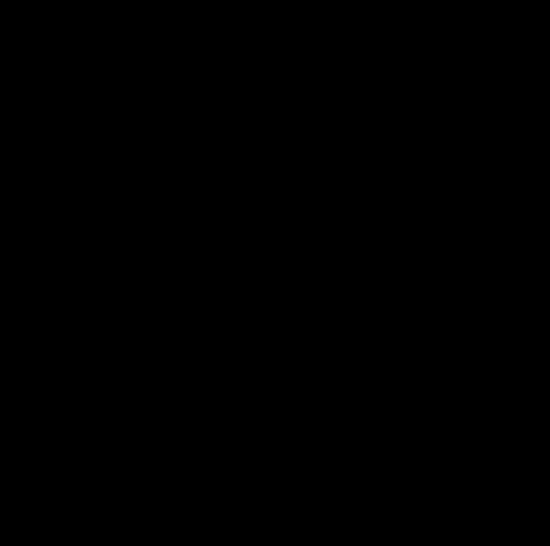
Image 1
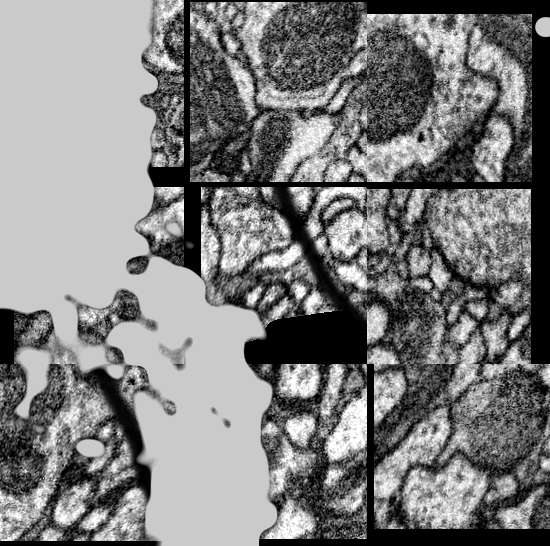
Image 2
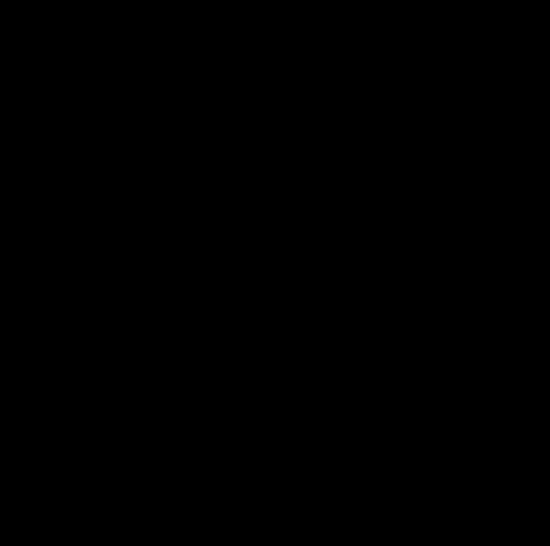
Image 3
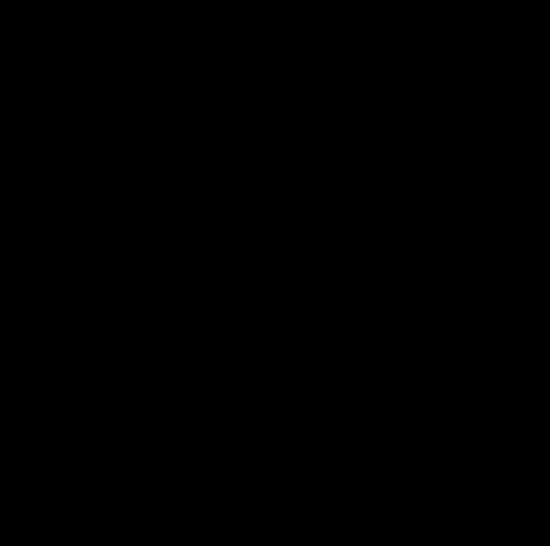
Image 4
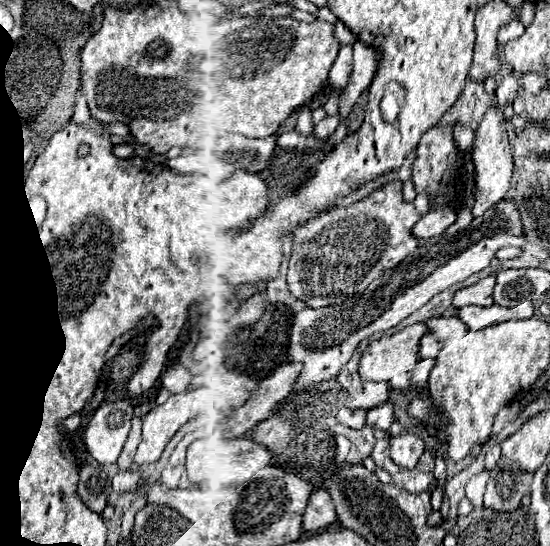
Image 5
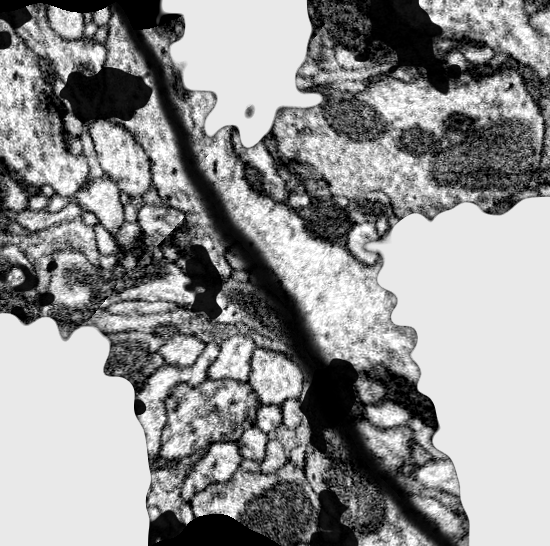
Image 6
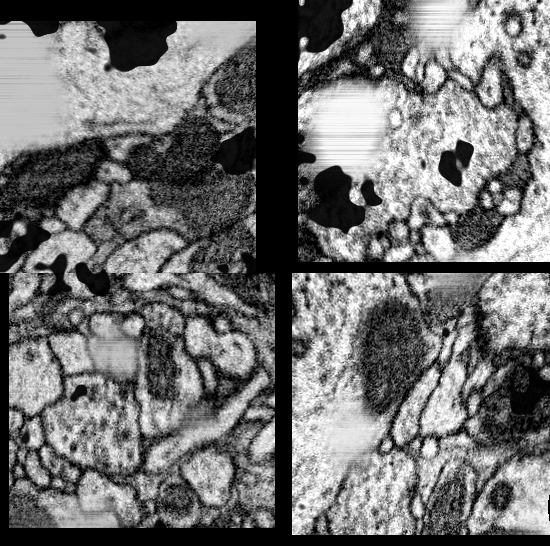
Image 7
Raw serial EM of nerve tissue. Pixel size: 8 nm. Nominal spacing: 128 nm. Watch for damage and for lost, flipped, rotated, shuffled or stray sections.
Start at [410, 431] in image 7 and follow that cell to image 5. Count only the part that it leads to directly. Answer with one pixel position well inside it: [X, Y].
[485, 61]

